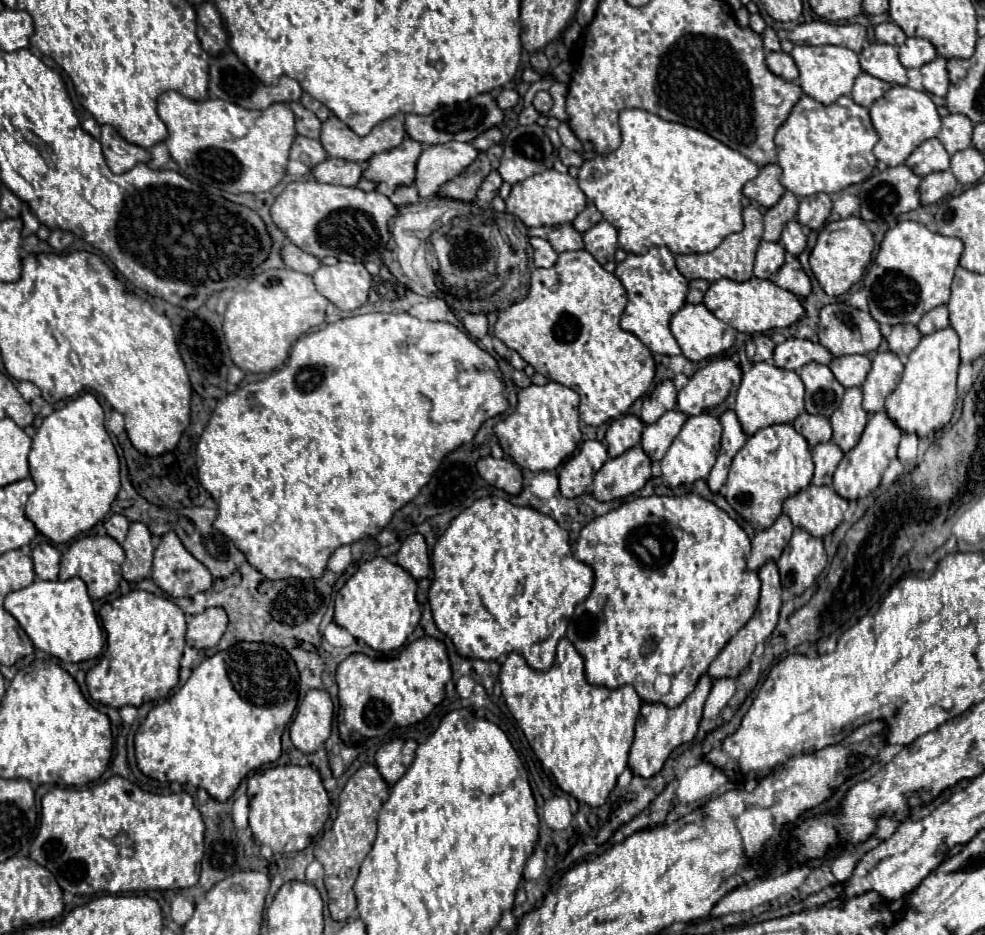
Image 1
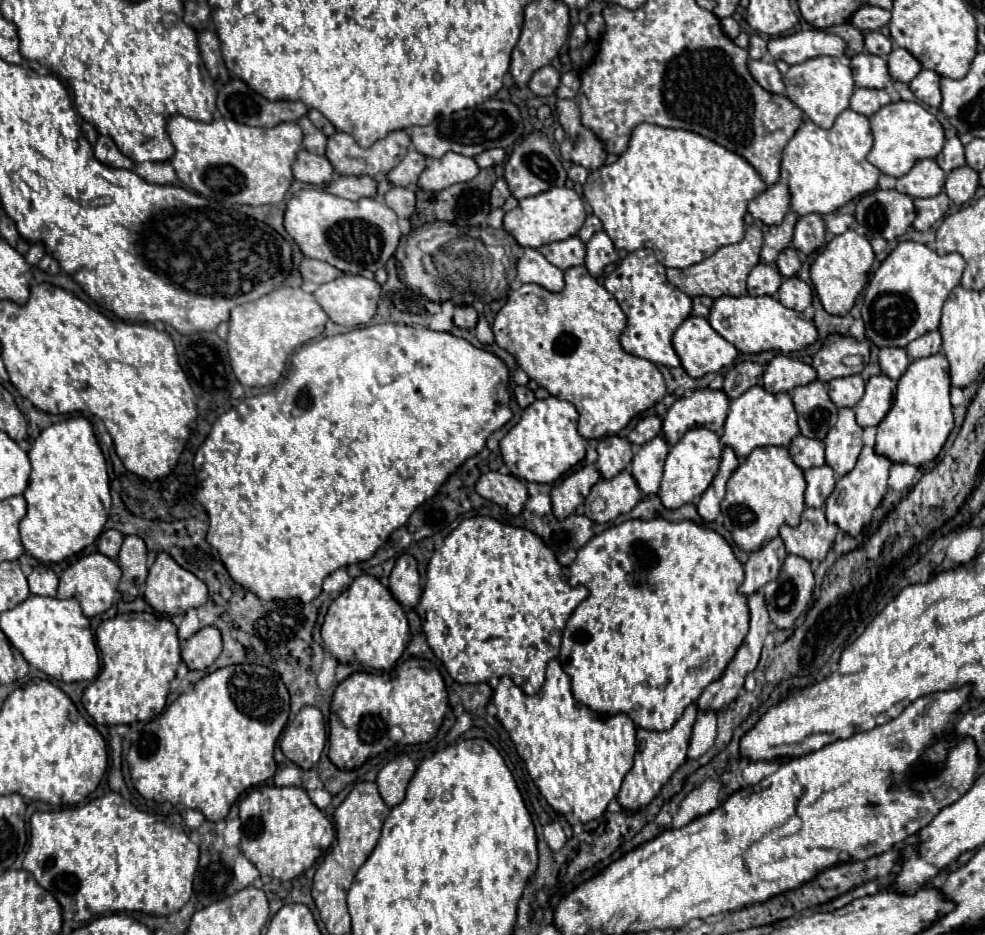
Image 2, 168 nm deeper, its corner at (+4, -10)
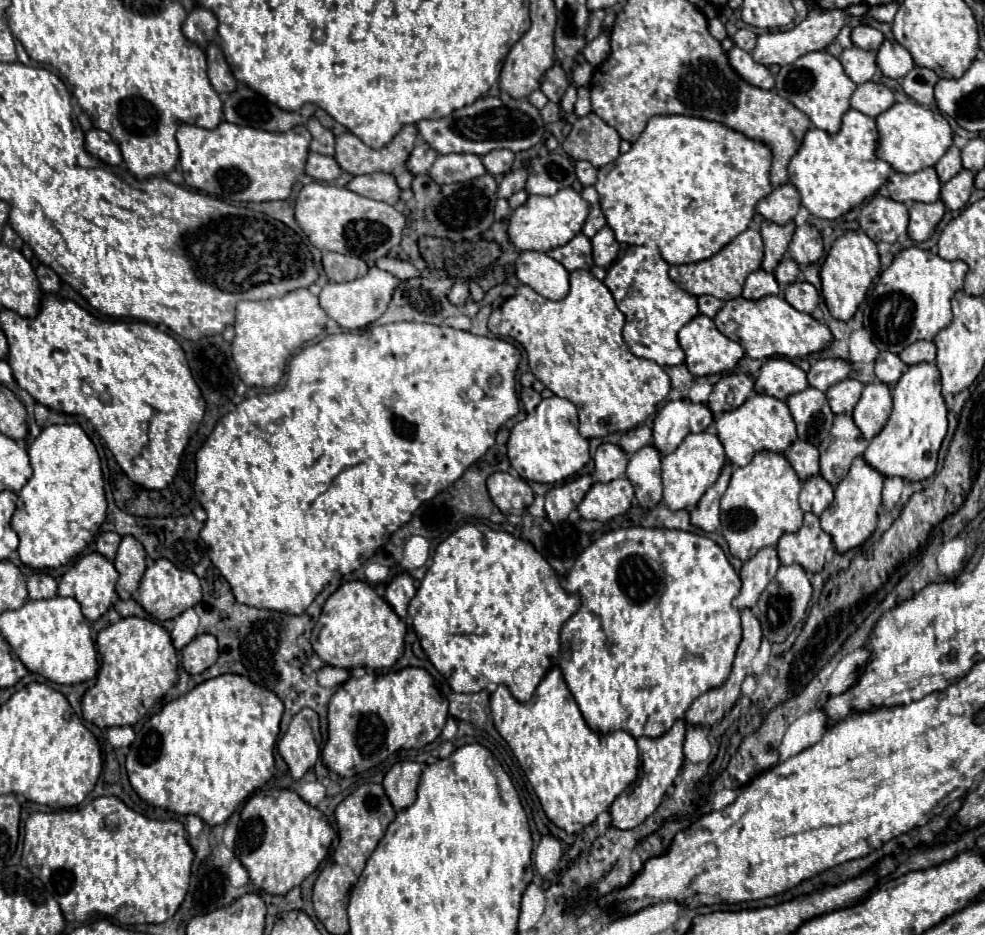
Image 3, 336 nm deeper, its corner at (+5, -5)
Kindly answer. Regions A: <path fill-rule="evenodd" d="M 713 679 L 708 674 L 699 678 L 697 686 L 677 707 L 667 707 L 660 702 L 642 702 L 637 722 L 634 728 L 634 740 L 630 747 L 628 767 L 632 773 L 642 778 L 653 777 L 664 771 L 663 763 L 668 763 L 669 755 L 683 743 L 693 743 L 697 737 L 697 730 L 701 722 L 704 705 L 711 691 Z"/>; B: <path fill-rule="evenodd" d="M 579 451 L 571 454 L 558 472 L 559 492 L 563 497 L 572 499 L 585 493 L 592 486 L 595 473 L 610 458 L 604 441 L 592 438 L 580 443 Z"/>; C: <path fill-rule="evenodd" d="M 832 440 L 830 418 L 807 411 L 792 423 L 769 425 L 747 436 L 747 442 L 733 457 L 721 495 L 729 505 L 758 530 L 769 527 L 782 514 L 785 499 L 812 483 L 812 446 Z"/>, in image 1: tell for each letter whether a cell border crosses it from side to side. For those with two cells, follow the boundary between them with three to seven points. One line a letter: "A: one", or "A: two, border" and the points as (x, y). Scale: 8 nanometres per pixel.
A: one
B: one
C: two, border (793, 424), (792, 426), (811, 446)

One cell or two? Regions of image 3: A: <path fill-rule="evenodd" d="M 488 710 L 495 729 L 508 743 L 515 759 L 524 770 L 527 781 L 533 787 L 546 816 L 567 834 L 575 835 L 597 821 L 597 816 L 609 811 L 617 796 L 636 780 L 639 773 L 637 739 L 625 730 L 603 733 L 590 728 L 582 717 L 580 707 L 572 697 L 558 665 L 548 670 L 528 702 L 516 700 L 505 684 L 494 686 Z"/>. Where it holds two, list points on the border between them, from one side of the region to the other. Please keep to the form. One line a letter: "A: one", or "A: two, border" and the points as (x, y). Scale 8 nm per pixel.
A: one

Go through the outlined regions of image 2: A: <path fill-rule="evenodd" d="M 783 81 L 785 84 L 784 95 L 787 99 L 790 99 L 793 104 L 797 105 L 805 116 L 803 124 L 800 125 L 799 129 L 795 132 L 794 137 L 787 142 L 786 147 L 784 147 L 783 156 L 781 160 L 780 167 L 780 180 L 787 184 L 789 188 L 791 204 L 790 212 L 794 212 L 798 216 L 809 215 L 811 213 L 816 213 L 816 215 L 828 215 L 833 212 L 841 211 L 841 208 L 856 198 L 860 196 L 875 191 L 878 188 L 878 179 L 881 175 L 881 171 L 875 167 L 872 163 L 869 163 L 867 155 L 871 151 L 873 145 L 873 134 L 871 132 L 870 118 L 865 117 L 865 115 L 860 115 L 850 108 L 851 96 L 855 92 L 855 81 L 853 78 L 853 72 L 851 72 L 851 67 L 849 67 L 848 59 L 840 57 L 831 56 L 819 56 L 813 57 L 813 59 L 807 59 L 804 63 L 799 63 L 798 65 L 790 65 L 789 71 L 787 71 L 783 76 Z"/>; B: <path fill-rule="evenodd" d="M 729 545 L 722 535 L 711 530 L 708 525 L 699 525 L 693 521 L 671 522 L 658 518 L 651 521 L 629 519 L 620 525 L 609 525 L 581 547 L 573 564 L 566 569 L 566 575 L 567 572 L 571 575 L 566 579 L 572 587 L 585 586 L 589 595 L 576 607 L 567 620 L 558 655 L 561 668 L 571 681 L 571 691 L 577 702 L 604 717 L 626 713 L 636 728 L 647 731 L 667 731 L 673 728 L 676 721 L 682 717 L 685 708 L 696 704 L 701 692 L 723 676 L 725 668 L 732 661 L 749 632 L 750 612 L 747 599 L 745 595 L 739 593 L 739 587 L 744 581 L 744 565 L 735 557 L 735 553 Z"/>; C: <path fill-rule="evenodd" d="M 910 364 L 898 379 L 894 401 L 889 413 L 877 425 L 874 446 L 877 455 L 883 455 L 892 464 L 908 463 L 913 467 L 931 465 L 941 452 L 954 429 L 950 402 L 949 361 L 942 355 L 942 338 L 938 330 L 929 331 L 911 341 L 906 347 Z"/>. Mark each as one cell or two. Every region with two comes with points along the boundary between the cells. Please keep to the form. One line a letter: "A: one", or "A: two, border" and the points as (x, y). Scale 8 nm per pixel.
A: two, border (850, 108), (845, 108), (829, 128), (823, 128), (808, 117), (805, 117)
B: one
C: two, border (941, 352), (915, 358), (910, 362)

